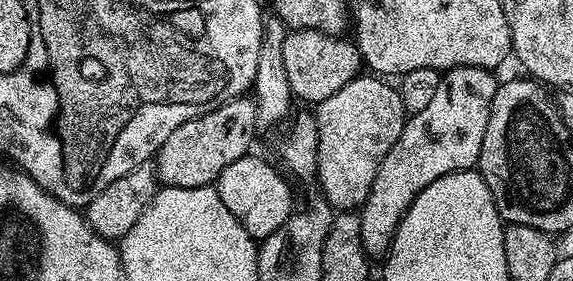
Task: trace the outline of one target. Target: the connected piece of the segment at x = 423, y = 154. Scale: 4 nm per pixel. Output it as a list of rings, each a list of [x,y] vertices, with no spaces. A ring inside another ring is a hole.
[[[458,66],[446,71],[440,77],[437,93],[433,95],[432,102],[422,112],[410,115],[404,122],[397,144],[389,148],[389,152],[377,168],[377,176],[359,214],[359,235],[363,241],[363,249],[368,255],[386,255],[405,212],[411,207],[411,202],[422,190],[429,188],[433,180],[458,170],[474,170],[478,167],[481,140],[485,140],[485,128],[489,124],[489,112],[497,85],[495,76],[492,71],[482,70],[476,66]]]

